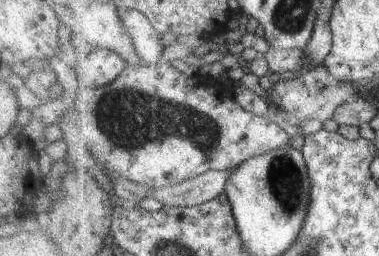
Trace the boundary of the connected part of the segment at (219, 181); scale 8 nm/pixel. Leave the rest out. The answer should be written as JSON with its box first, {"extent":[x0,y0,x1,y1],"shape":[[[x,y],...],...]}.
{"extent":[153,167,239,207],"shape":[[[239,167],[227,171],[211,171],[203,177],[197,177],[195,181],[185,181],[183,185],[171,185],[167,189],[155,188],[153,198],[164,206],[172,207],[196,207],[208,203],[219,195],[226,194],[231,175],[237,169]]]}

